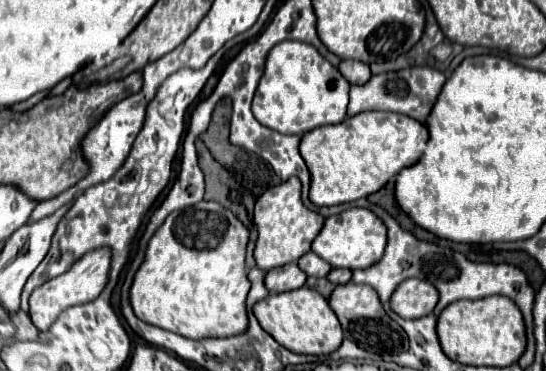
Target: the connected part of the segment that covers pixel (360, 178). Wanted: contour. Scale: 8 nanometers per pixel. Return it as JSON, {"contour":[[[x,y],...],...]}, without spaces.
{"contour":[[[363,111],[337,125],[317,127],[301,137],[301,155],[311,173],[309,199],[315,205],[339,205],[379,191],[401,169],[415,165],[427,145],[427,127],[399,113]]]}

